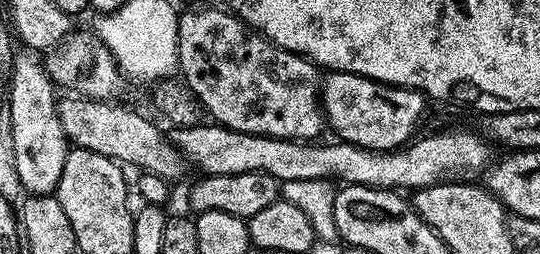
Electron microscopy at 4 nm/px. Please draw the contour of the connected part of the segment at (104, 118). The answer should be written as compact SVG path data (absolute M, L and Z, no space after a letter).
M65 96L57 103L59 112L59 124L63 124L63 132L69 138L70 143L78 150L90 150L99 152L99 156L112 158L118 164L130 162L133 166L138 166L138 171L146 174L154 174L164 178L166 182L176 183L176 178L181 178L187 171L185 158L173 147L172 141L168 137L161 135L161 130L149 118L144 118L137 110L128 110L117 100L102 100L100 98L86 98L84 96Z

